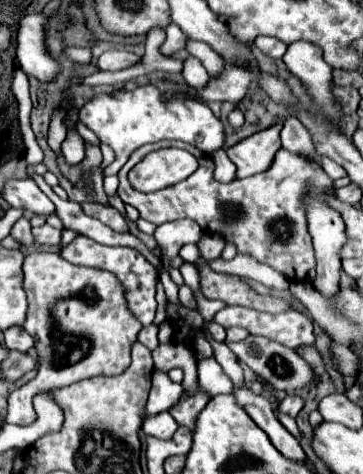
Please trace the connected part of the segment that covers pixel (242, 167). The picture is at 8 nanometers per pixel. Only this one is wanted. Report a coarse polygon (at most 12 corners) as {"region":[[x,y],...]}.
{"region":[[282,121],[226,149],[238,179],[262,173],[282,147]]}

